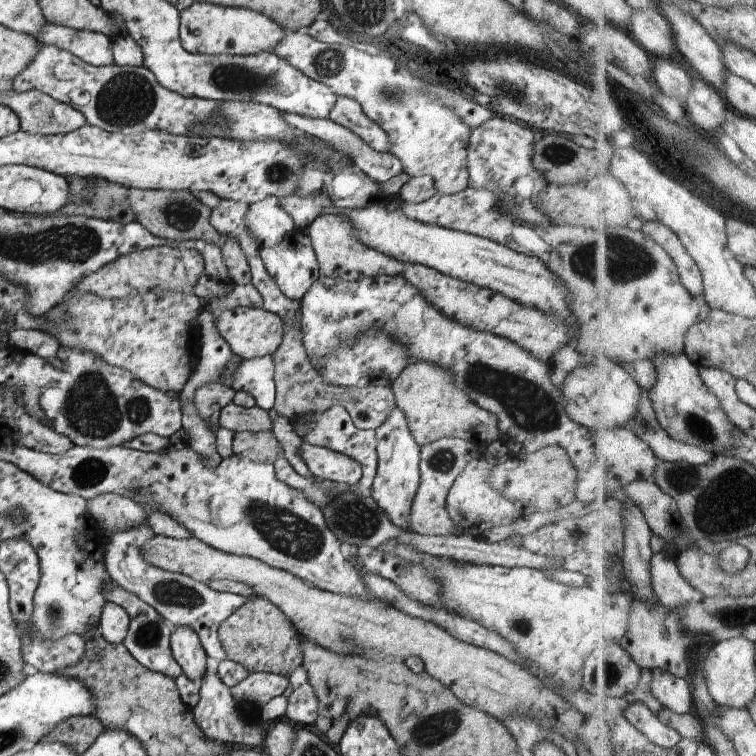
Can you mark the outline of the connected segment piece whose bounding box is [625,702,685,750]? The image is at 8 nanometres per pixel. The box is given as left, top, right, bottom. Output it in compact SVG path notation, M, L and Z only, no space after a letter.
M634 702L625 715L632 724L636 725L642 732L645 732L650 740L657 745L670 750L673 746L680 744L685 737L678 729L666 724L648 703Z

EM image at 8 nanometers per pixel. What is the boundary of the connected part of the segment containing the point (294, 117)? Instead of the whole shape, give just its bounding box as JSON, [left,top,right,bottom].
[281,113,403,183]

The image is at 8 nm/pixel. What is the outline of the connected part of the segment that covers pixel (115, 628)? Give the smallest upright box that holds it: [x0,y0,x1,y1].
[98,601,129,644]

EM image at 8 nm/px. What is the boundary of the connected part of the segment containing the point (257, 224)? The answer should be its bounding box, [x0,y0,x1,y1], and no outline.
[247,197,296,247]

